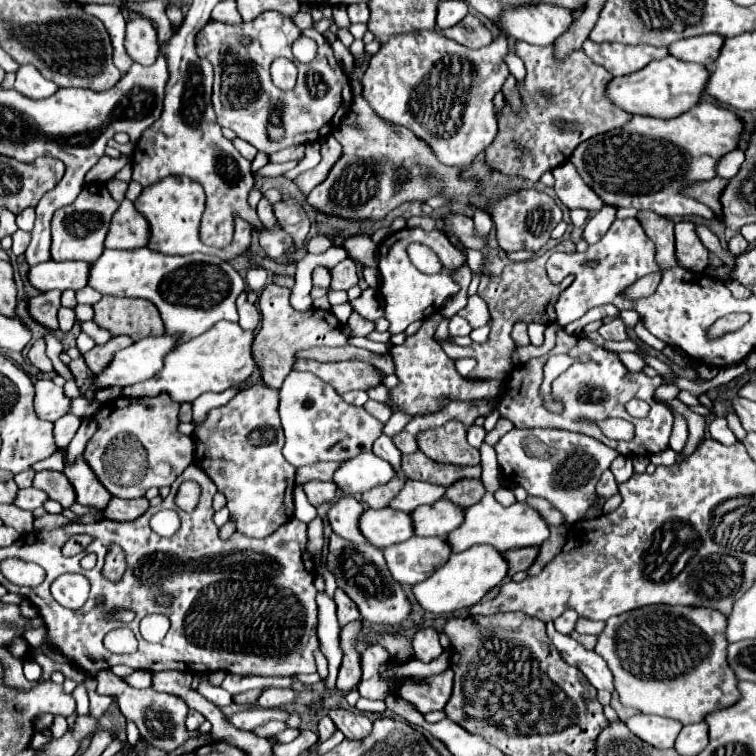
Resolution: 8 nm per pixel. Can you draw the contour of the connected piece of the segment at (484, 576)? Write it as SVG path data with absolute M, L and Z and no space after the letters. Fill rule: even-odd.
M477 545L463 553L453 553L449 561L439 567L429 579L413 585L413 595L417 603L431 613L453 613L463 607L471 607L483 599L487 591L497 587L507 575L507 565L503 555L491 545Z

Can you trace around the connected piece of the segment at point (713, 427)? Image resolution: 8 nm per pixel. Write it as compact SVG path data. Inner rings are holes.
M715 417L715 419L711 421L711 425L709 425L709 433L711 433L711 439L715 439L715 441L719 441L721 445L727 445L727 447L737 441L737 439L733 437L731 429L727 427L725 417Z

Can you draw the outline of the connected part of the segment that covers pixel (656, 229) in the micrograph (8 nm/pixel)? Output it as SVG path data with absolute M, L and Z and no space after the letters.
M639 211L637 219L643 225L643 229L649 235L649 239L657 247L657 257L655 257L657 265L665 271L677 267L679 263L677 263L677 257L675 257L673 221L661 217L661 215L655 215L655 213L647 213L647 211Z

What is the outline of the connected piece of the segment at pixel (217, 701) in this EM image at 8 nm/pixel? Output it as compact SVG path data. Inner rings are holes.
M207 679L201 681L201 685L199 685L199 693L201 693L207 701L211 701L213 705L217 705L217 707L231 705L231 695L229 695L225 689L221 689L221 687L213 687L213 685L209 685Z

